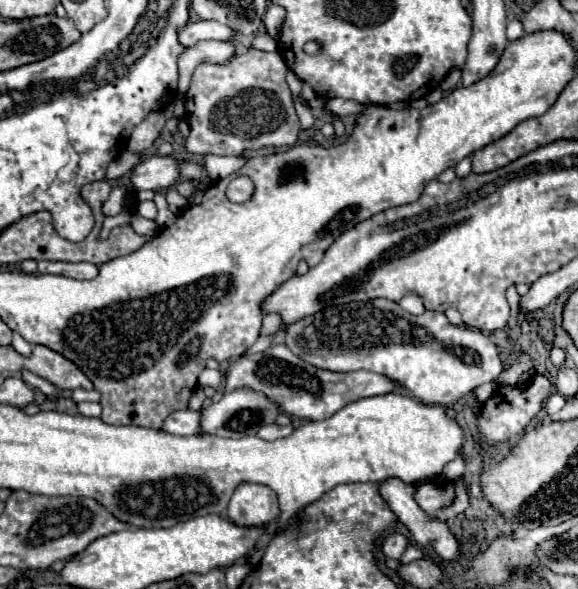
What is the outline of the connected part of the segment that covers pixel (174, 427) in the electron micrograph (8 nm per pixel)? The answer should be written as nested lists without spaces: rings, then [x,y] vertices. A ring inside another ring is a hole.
[[[174,411],[170,413],[164,423],[162,431],[172,433],[172,435],[196,435],[200,433],[200,413],[198,411]]]

